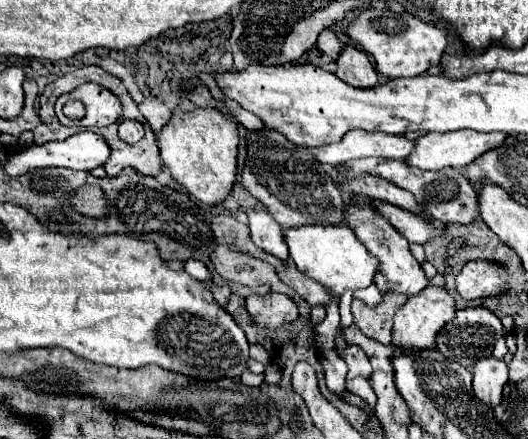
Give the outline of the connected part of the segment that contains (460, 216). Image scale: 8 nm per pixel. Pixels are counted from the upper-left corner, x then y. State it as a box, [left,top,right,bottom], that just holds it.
[344,159,478,223]

